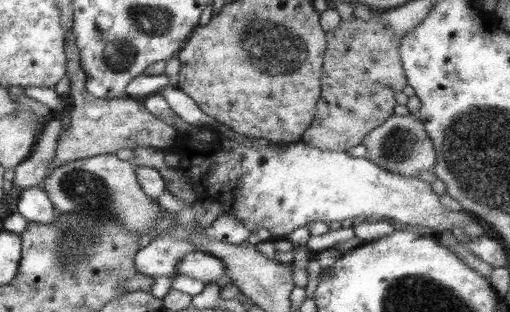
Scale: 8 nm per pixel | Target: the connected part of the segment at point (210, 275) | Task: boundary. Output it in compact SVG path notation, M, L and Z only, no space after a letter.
M198 250L186 254L178 262L178 275L188 276L204 283L215 283L226 274L226 266L221 258Z

